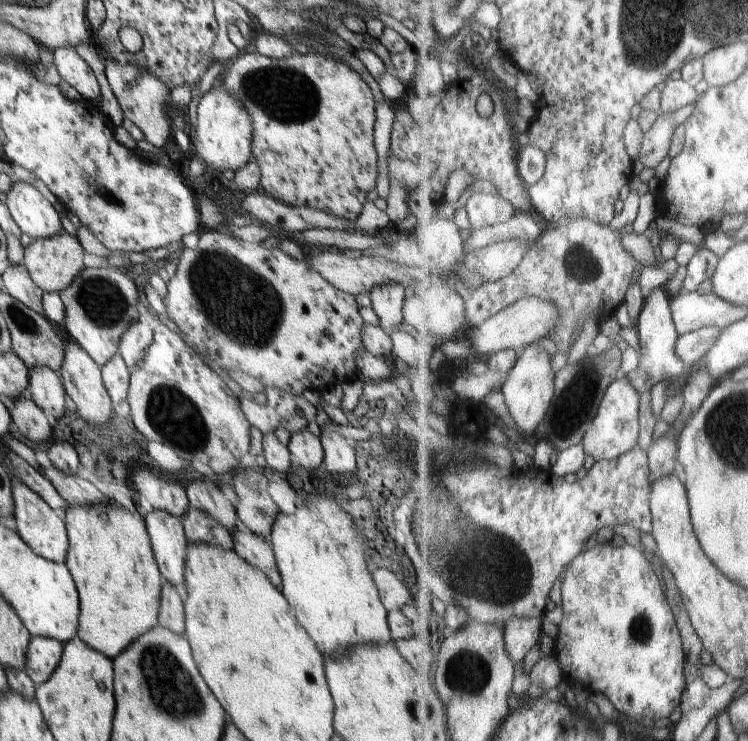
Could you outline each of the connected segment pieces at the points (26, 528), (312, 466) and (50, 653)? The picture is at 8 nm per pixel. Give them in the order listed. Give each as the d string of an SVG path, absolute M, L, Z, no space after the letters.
M11 477L11 489L14 499L13 516L16 519L16 530L22 542L34 552L46 560L64 563L68 550L68 533L64 519L55 510L52 510L41 496L28 488L22 480Z
M307 428L291 433L288 444L292 461L304 470L316 470L322 464L324 448L320 438L312 435Z
M32 636L26 652L26 674L35 686L46 682L63 653L64 644L59 640L44 636Z

